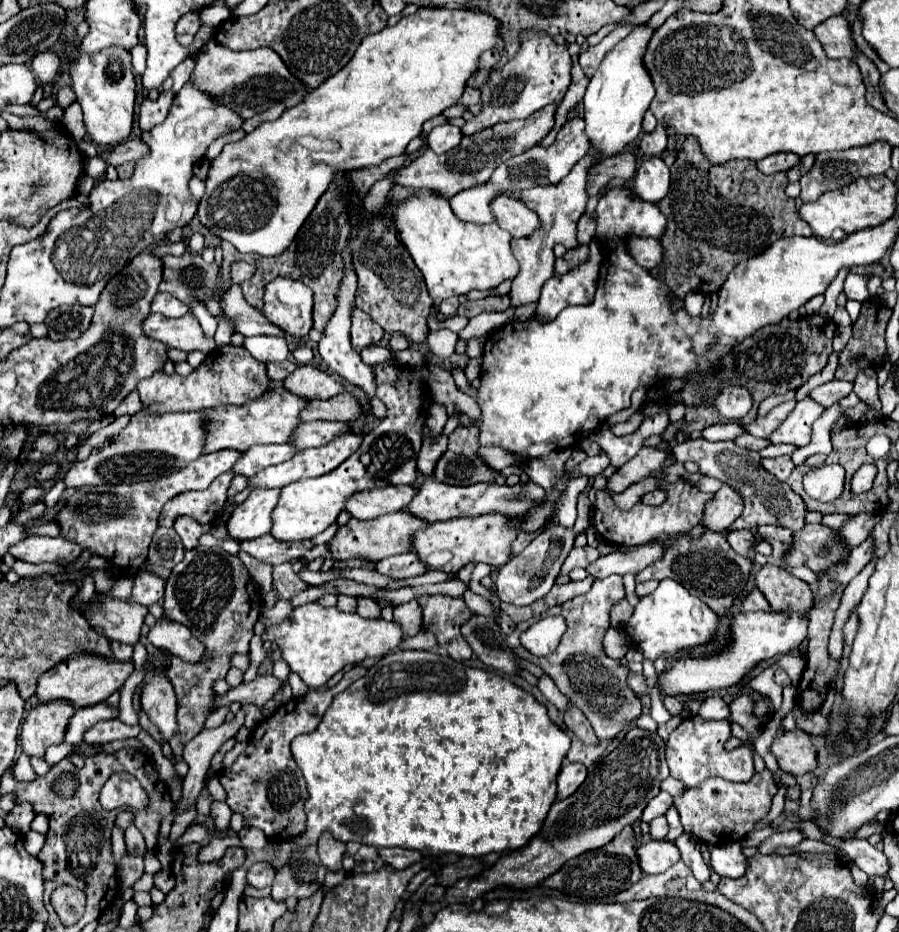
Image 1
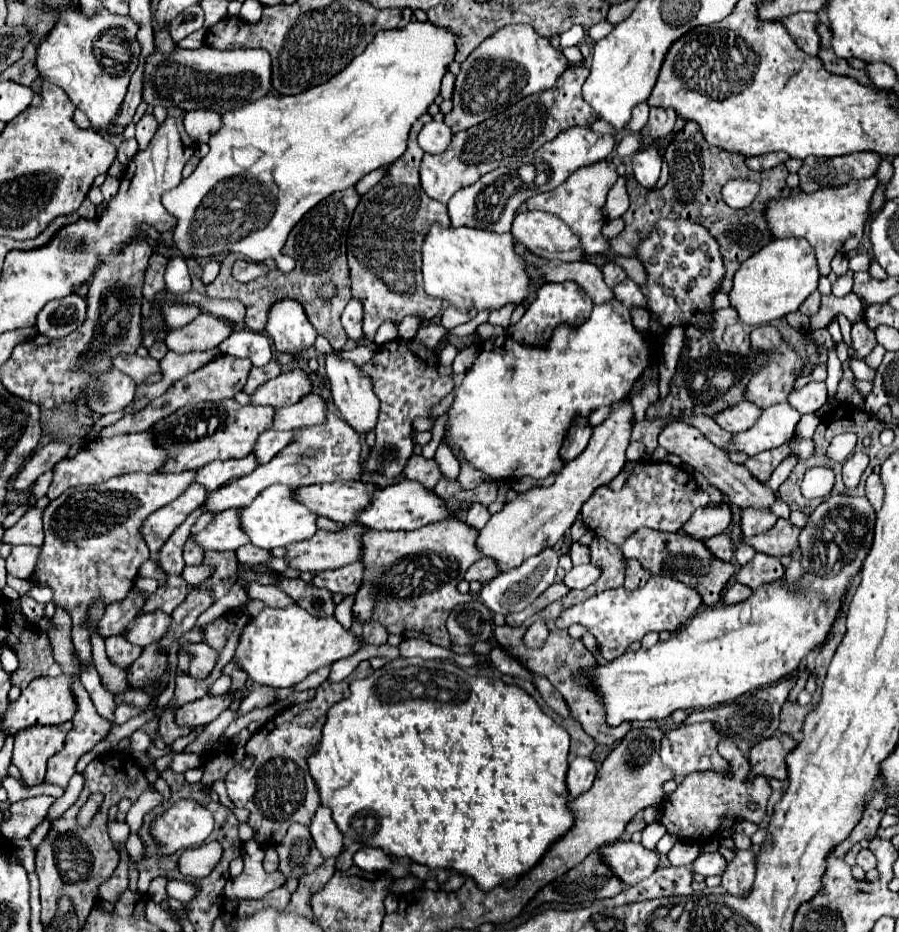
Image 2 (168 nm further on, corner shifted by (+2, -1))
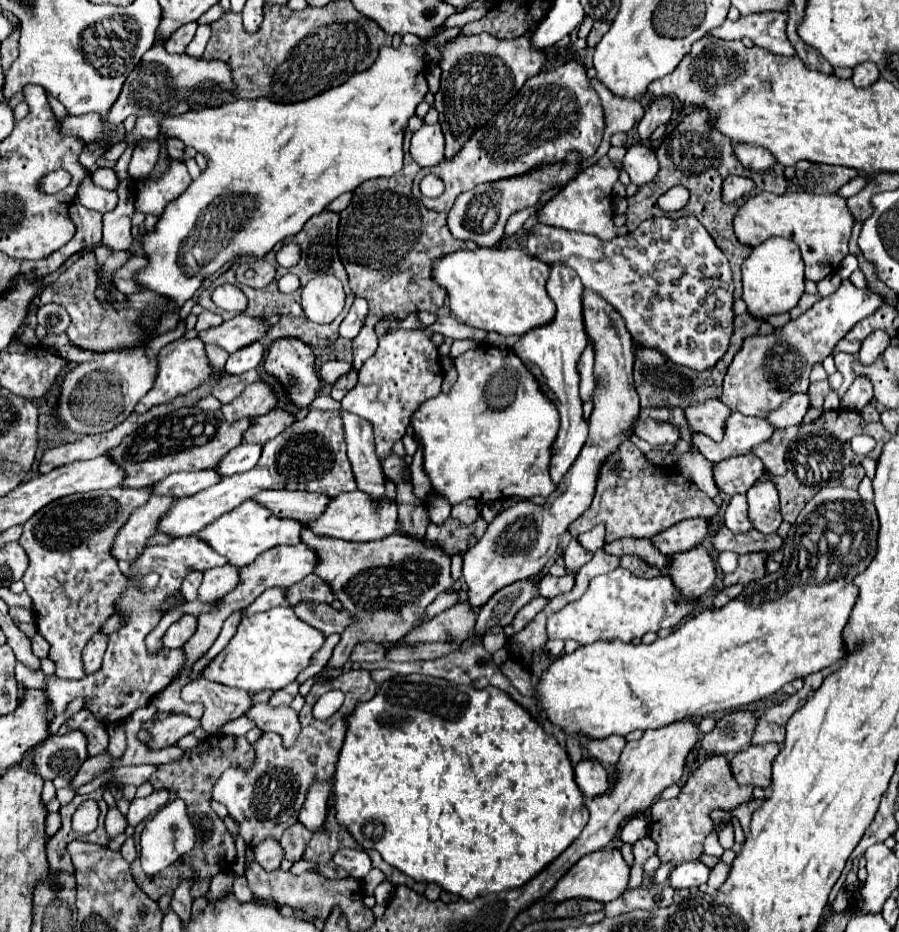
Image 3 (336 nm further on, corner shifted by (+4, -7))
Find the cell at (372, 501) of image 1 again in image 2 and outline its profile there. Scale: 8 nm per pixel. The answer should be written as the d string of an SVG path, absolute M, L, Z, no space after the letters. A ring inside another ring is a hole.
M333 481L293 489L293 499L319 517L349 525L353 517L357 517L357 509L365 509L369 503L369 493L373 493L373 489L379 487L363 481Z

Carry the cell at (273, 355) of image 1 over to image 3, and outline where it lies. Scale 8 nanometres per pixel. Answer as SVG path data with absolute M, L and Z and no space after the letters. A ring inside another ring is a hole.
M251 343L249 347L241 347L239 351L229 355L225 371L229 375L241 375L245 371L257 369L261 359L263 359L263 353L265 353L265 349L263 349L261 343Z

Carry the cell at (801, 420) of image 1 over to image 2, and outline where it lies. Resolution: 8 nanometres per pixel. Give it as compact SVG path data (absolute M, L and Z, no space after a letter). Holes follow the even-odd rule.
M779 403L761 411L753 427L743 433L735 433L727 445L721 449L727 453L747 453L757 455L761 451L781 447L791 435L801 415L789 405Z

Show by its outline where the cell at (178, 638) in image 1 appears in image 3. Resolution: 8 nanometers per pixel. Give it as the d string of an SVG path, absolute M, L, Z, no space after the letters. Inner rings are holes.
M203 677L183 687L181 699L185 703L205 705L201 727L207 733L213 733L223 723L241 717L253 705L247 691L223 687L221 683L211 683L209 679L203 679Z

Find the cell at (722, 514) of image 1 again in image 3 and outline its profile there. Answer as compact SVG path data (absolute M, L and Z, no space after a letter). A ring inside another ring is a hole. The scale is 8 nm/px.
M687 519L677 523L675 527L669 527L661 535L655 535L651 541L655 547L659 547L661 553L675 555L693 549L695 545L701 545L701 541L709 533L709 527L711 527L709 519Z

